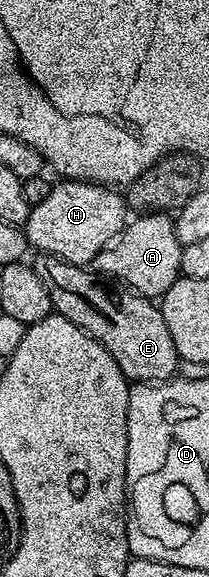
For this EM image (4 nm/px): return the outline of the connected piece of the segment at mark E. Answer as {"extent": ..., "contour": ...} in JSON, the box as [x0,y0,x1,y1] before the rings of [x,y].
{"extent":[33,253,180,383],"contour":[[[38,253],[33,257],[34,272],[36,277],[40,277],[40,281],[44,281],[44,289],[48,289],[51,308],[68,321],[72,321],[72,325],[76,325],[81,331],[87,331],[108,352],[112,361],[120,365],[127,380],[134,383],[160,383],[171,378],[179,370],[180,360],[176,353],[176,345],[172,345],[172,333],[168,333],[162,308],[153,298],[140,295],[125,285],[109,287],[108,284],[101,283],[106,281],[99,278],[93,270],[77,263],[69,263],[55,255]]]}

